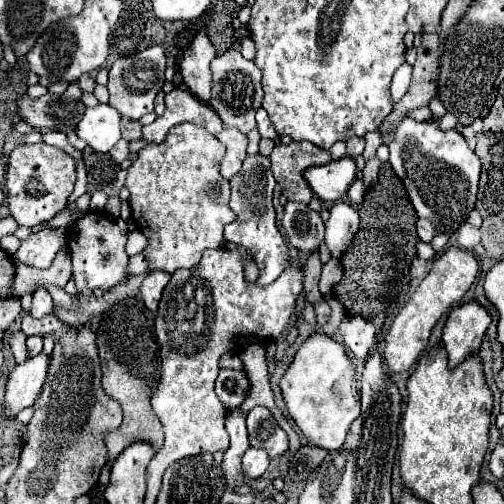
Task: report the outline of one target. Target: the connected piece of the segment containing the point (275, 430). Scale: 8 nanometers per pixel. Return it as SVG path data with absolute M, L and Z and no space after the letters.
M254 407L246 417L246 427L252 447L266 449L270 457L278 457L288 451L288 437L268 407Z

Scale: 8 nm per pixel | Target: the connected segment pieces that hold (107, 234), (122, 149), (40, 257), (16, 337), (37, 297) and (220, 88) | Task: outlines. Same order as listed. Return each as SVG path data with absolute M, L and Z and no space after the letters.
M88 211L84 217L80 217L76 223L70 225L68 231L68 249L72 255L74 265L74 283L78 293L92 295L94 289L110 291L116 285L122 285L128 277L128 255L124 251L126 235L120 231L118 223L106 215L104 211Z
M120 139L114 147L112 147L112 151L110 151L110 155L112 155L112 159L116 161L116 163L122 163L128 155L130 155L130 151L128 151L128 147L130 147L130 143L126 141L126 139Z
M48 227L40 229L32 233L26 241L22 241L14 259L36 269L46 269L52 265L56 253L60 251L62 247L60 239L64 235L66 235L66 229L48 229Z
M14 329L8 333L8 343L10 343L10 349L16 357L16 363L22 363L26 361L26 333L22 333L22 329Z
M36 289L34 291L34 295L32 295L32 307L30 307L30 315L32 317L36 317L36 319L40 319L40 317L44 317L44 315L48 315L48 313L52 313L52 309L54 309L54 303L52 303L52 297L50 297L50 293L46 291L46 289Z
M226 51L218 55L212 61L212 75L214 75L214 87L212 87L212 99L210 107L220 115L224 127L236 127L242 133L250 133L256 127L256 111L262 105L262 71L256 67L254 61L248 61L240 55L240 51Z

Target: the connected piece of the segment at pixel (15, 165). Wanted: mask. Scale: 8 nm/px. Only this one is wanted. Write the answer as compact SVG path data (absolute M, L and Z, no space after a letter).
M18 145L8 157L8 171L6 171L6 189L8 189L8 207L10 215L18 221L18 225L34 227L48 223L56 213L66 209L68 197L74 189L76 181L76 163L74 155L66 151L46 145Z

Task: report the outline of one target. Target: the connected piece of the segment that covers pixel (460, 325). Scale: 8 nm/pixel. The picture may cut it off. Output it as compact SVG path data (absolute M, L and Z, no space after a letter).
M478 301L462 303L450 311L442 335L450 367L456 367L468 355L478 351L490 321L490 313Z

